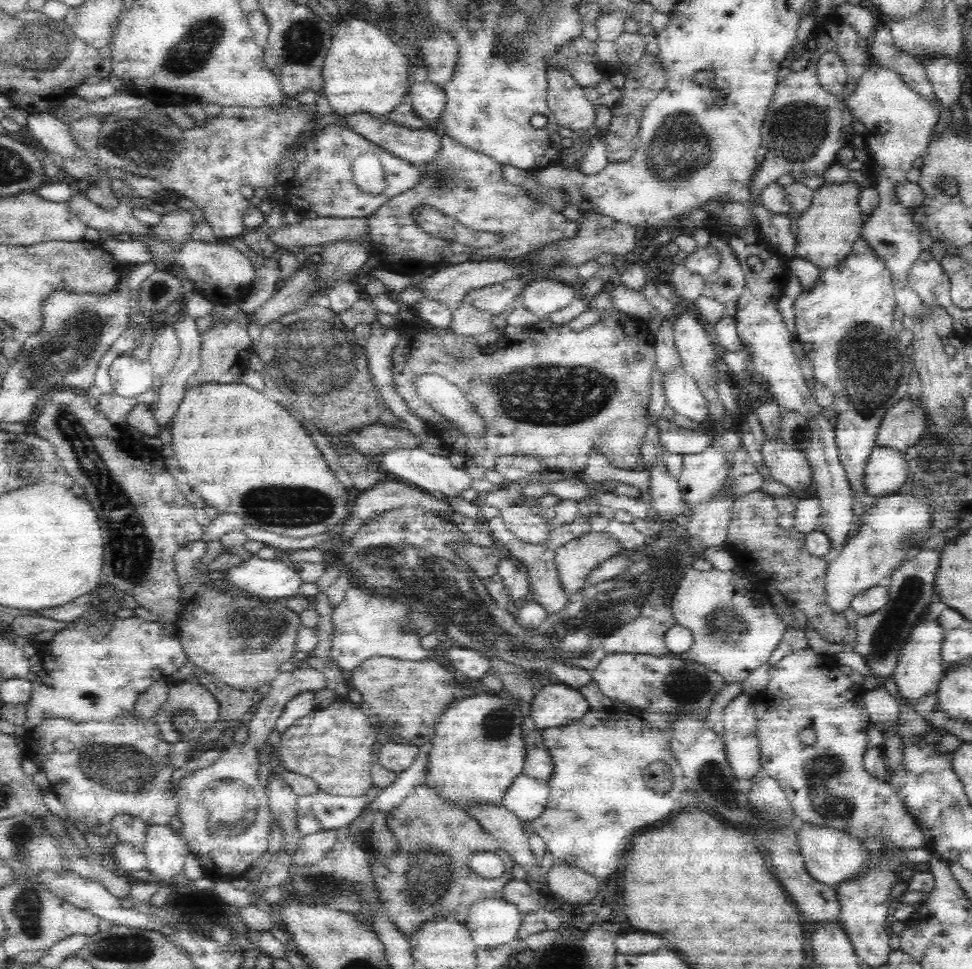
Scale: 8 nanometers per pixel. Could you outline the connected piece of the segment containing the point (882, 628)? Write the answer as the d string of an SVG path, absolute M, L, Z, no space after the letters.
M921 549L910 560L903 562L886 581L889 588L887 606L870 616L860 616L856 620L856 650L854 653L866 659L870 669L862 687L865 690L882 687L888 677L893 675L898 663L898 656L909 633L913 630L921 617L926 615L929 605L935 598L934 586L936 573L939 567L941 551Z

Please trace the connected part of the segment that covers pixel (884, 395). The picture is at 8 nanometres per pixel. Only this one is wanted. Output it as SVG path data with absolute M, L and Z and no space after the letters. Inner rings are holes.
M862 238L854 244L851 254L842 265L820 269L816 286L803 291L794 304L796 340L812 363L813 378L834 396L833 410L837 416L835 443L852 491L862 502L864 511L875 501L875 497L865 491L864 471L875 447L880 420L891 406L908 396L908 380L913 366L910 350L900 344L899 333L892 325L896 306L890 271L872 246Z

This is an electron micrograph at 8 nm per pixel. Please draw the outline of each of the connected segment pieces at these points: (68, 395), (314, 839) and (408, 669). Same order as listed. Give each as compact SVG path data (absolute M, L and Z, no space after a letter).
M61 388L59 391L53 391L49 393L49 395L44 396L41 404L42 408L38 414L38 418L31 424L36 424L36 432L38 432L38 436L40 438L52 443L52 447L54 447L54 451L56 451L56 455L60 457L60 461L62 461L62 465L64 465L64 471L74 479L74 483L76 482L76 484L79 484L84 488L83 496L88 499L88 502L90 502L90 505L92 505L92 509L96 511L96 514L100 514L100 528L104 530L102 579L110 583L116 591L125 591L125 594L134 597L136 603L140 607L156 615L160 622L175 625L176 620L182 616L185 606L179 602L181 587L179 586L178 577L176 576L174 558L176 551L180 550L181 546L184 546L187 542L194 542L202 539L203 527L198 525L195 517L198 514L198 510L196 507L188 503L186 497L181 494L176 479L174 479L172 474L168 472L168 467L163 462L162 457L158 458L158 456L154 456L154 458L152 458L150 474L148 474L148 470L144 470L142 466L140 466L140 468L136 466L136 458L134 458L134 456L130 456L130 454L126 454L126 450L120 446L120 442L116 442L116 440L114 440L114 436L112 436L112 434L114 434L114 424L111 423L105 415L97 409L97 407L92 407L90 405L86 393L76 389Z
M336 829L334 831L322 831L303 837L298 848L293 852L292 860L299 866L308 866L314 864L318 860L322 860L327 852L332 850L336 837Z
M368 658L364 664L352 671L348 676L350 686L362 695L363 702L384 722L392 734L401 739L409 740L411 744L420 746L431 741L437 718L454 702L459 677L440 666L434 660L400 660L396 658Z

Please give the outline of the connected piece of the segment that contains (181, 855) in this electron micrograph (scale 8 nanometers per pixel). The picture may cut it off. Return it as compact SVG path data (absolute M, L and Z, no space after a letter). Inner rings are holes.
M147 825L143 853L146 855L146 871L160 880L160 884L172 884L174 877L183 873L185 858L190 854L187 839L180 830L166 825Z

